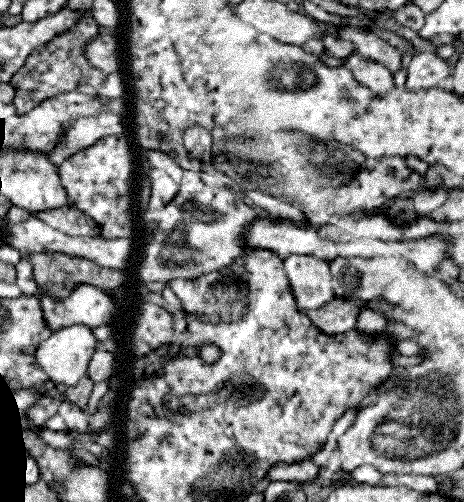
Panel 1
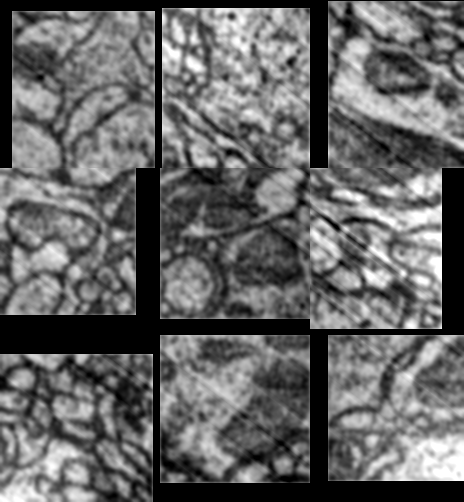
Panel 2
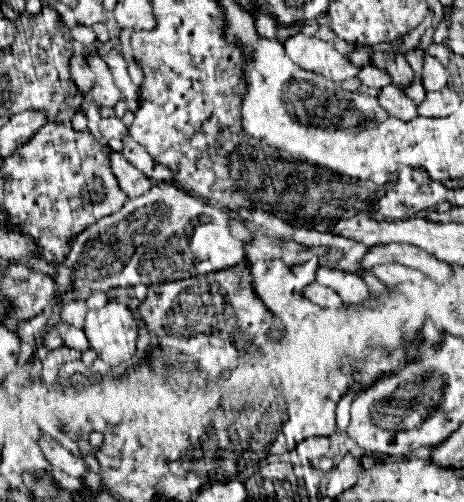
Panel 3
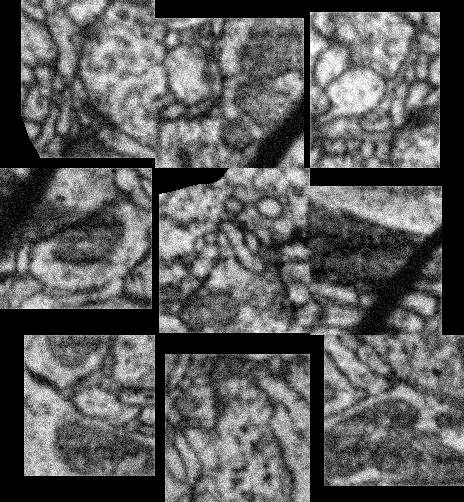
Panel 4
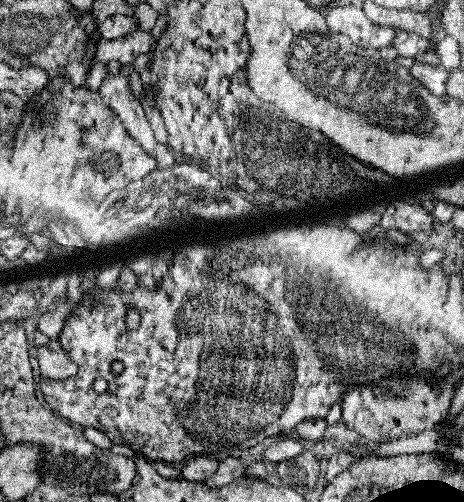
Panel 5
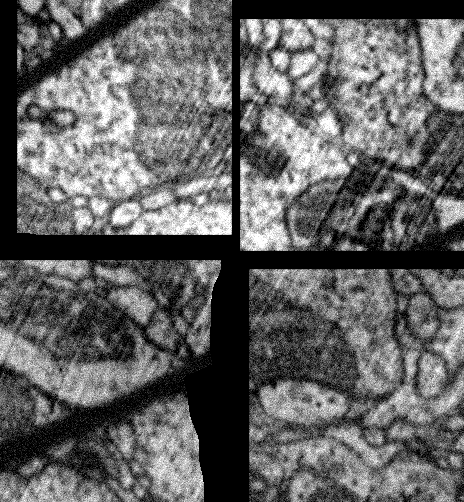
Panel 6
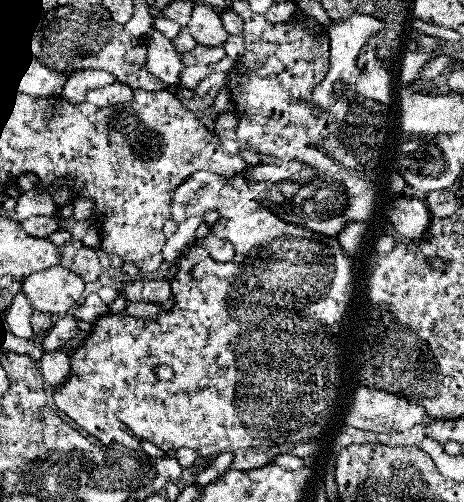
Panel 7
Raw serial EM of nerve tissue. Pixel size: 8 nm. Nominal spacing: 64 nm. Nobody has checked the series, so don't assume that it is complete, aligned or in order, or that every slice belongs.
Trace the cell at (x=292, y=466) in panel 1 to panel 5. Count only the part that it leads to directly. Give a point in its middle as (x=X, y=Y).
(x=314, y=430)

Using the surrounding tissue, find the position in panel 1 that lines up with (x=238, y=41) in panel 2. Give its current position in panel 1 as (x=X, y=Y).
(x=150, y=51)

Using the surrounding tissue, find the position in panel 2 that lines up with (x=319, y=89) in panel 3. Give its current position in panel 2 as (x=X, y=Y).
(x=396, y=54)

